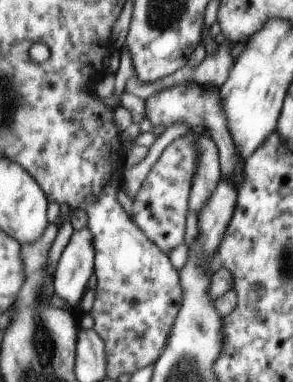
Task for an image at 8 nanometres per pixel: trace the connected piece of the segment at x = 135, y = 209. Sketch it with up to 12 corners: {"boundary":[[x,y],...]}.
{"boundary":[[197,148],[161,151],[132,220],[166,254],[184,244]]}

